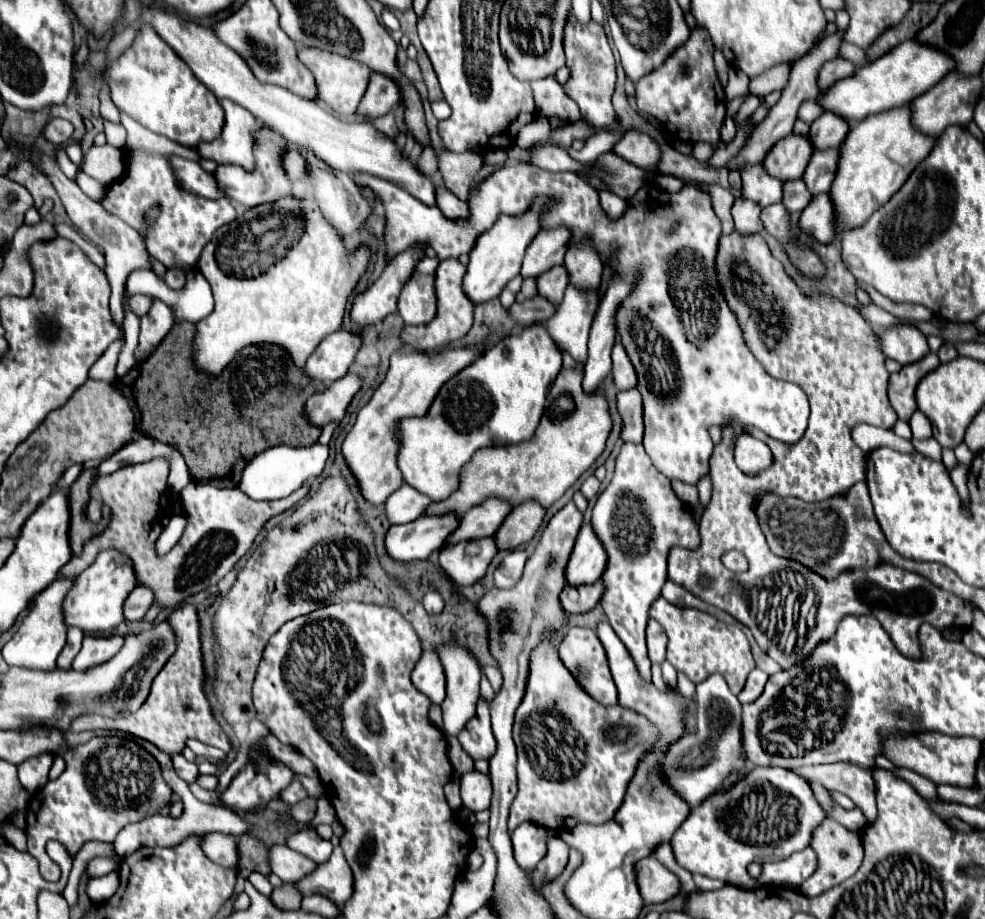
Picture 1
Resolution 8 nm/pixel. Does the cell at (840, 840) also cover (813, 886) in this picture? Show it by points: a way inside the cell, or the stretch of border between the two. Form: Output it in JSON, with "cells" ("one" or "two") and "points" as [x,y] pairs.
{"cells":"one","points":[[828,861]]}

